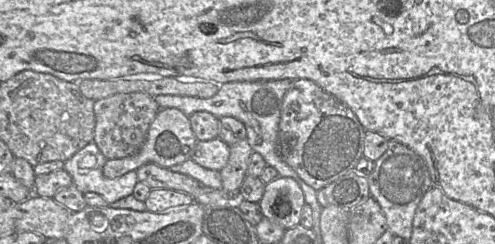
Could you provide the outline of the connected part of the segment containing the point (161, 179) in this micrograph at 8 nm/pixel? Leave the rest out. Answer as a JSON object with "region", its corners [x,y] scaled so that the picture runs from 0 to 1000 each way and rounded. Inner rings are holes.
{"region":[[[309,668],[281,684],[273,705],[281,742],[305,775],[343,775],[372,787],[388,807],[396,775],[410,758],[380,717],[349,705],[341,689],[323,684]]]}

